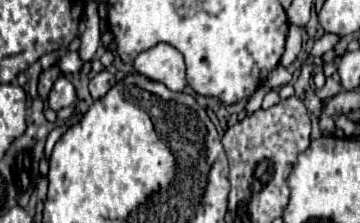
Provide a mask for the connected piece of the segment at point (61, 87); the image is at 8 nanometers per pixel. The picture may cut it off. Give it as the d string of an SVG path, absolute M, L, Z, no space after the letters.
M60 75L60 77L56 79L50 95L48 95L48 105L50 105L50 109L58 111L58 109L62 109L62 107L68 107L68 105L74 103L74 99L76 99L74 85L70 83L70 79L66 79L64 75Z

